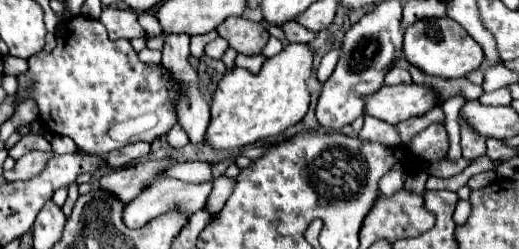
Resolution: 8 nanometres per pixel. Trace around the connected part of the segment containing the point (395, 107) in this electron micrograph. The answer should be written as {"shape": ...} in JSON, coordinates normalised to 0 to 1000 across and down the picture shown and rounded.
{"shape":[[[805,337],[736,345],[728,369],[705,386],[701,458],[740,482],[748,498],[767,498],[794,466],[809,466],[836,434],[840,386],[829,353]]]}

